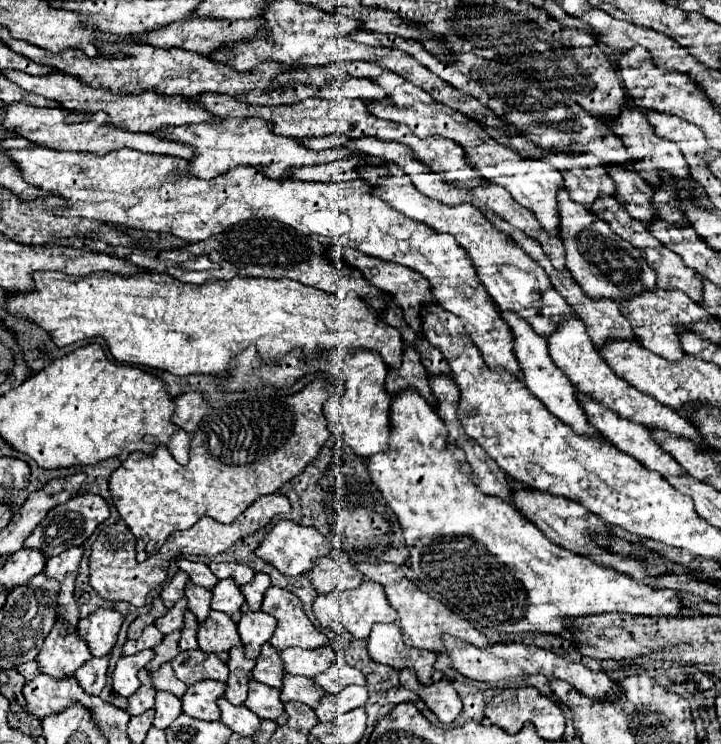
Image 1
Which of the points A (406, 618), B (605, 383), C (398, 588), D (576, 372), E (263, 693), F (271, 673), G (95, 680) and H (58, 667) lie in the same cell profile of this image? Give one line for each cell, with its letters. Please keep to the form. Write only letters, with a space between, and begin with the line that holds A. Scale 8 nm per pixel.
A C
B D
E
F
G
H

